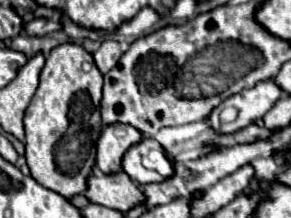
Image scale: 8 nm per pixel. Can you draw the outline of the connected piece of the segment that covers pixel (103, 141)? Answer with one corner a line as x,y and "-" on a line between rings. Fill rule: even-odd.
111,123
107,125
99,139
97,139
97,167
103,173
113,173
121,169
121,157
123,153
139,143
143,139
141,131
137,131
131,125
123,125
123,123

